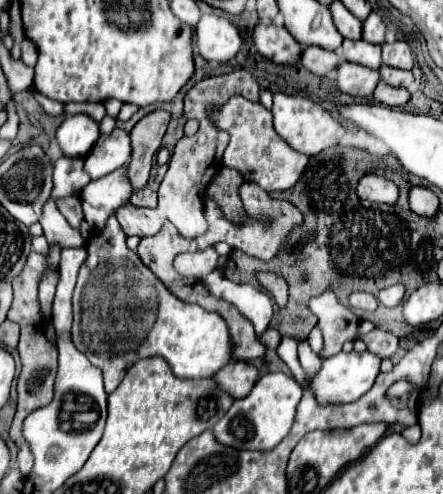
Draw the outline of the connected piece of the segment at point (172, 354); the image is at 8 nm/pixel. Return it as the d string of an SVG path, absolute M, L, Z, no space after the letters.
M115 216L109 218L101 236L91 236L87 250L89 256L79 270L79 280L73 292L71 340L97 368L103 370L107 392L113 392L121 382L121 374L141 358L165 358L177 378L209 378L231 362L231 342L225 320L215 312L205 312L197 304L181 302L157 280L149 268L143 268L139 256L125 246L125 232Z

